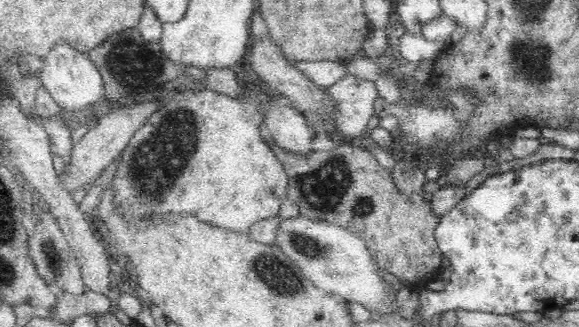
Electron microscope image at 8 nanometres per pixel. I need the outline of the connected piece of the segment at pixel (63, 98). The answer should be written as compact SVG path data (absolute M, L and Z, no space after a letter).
M58 40L41 64L41 83L65 115L72 117L76 111L86 113L87 108L102 97L103 79L96 63L92 62L89 53L79 51L68 40Z

